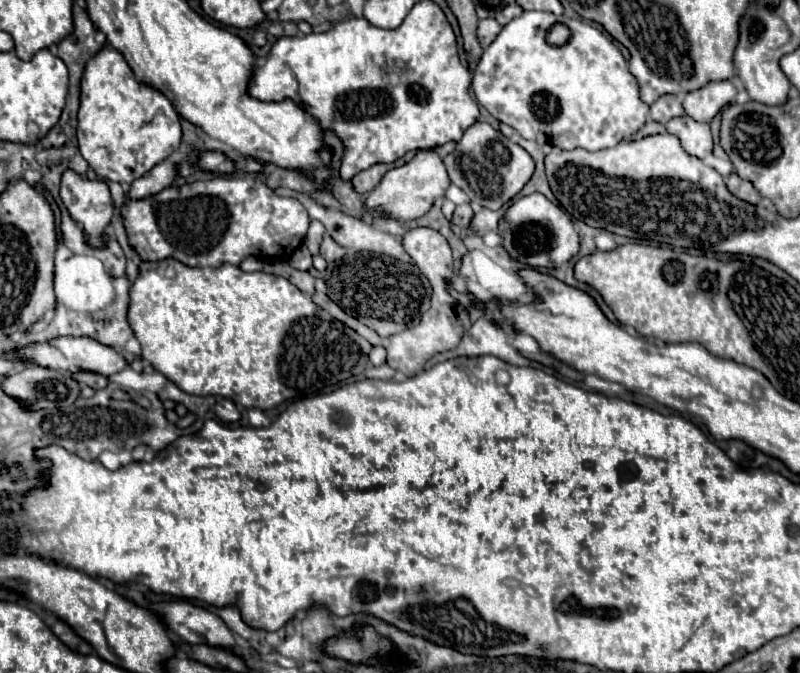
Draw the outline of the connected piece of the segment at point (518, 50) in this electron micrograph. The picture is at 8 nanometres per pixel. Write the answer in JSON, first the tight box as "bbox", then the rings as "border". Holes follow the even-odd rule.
{"bbox":[472,12,650,152],"border":[[[524,12],[502,28],[496,40],[482,54],[480,66],[474,70],[472,90],[478,102],[500,122],[512,126],[522,138],[536,140],[538,144],[552,144],[562,150],[584,148],[596,152],[602,148],[612,148],[618,142],[636,134],[648,120],[650,106],[642,102],[636,78],[628,70],[628,62],[612,40],[598,28],[572,18],[558,18],[550,12]],[[562,22],[570,28],[572,36],[564,46],[550,46],[546,34],[552,24]],[[546,102],[546,116],[538,118],[534,108]]]}

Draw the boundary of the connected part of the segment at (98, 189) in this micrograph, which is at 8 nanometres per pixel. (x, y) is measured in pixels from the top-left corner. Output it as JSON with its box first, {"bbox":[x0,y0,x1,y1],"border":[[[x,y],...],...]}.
{"bbox":[60,170,114,248],"border":[[[66,170],[62,176],[60,198],[72,220],[84,228],[86,242],[92,248],[104,248],[104,232],[114,214],[114,202],[108,186]]]}

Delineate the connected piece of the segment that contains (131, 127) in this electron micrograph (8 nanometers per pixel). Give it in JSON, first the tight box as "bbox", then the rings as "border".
{"bbox":[78,48,182,184],"border":[[[104,48],[88,62],[86,74],[82,76],[82,98],[78,110],[78,146],[84,160],[100,178],[130,184],[136,178],[144,176],[148,170],[152,170],[158,162],[168,158],[174,150],[178,150],[180,140],[182,140],[180,116],[172,108],[170,100],[162,92],[138,84],[134,72],[130,70],[128,62],[120,52]]]}

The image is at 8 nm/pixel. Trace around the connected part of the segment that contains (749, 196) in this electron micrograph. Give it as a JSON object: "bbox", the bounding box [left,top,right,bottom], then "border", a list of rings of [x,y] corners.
{"bbox":[726,174,762,204],"border":[[[730,174],[730,176],[726,178],[726,186],[728,186],[728,190],[730,190],[736,198],[740,198],[740,200],[744,200],[744,202],[758,204],[758,202],[762,200],[762,196],[754,190],[754,186],[752,186],[750,182],[742,180],[738,174]]]}

